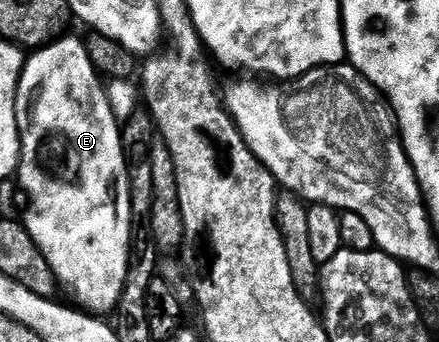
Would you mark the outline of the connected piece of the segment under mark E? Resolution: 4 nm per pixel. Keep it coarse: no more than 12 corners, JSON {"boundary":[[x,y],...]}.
{"boundary":[[81,37],[22,66],[26,230],[94,315],[130,262],[130,168]]}

